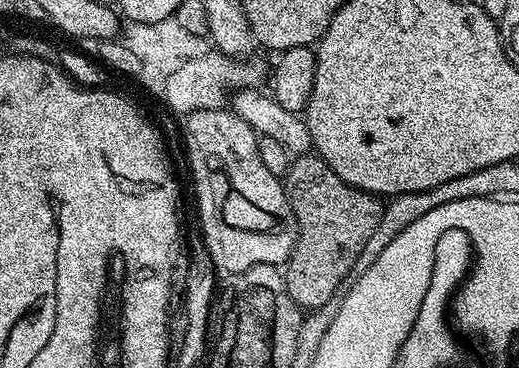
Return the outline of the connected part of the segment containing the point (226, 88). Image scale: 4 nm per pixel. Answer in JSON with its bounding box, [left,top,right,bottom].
[164,50,268,114]

